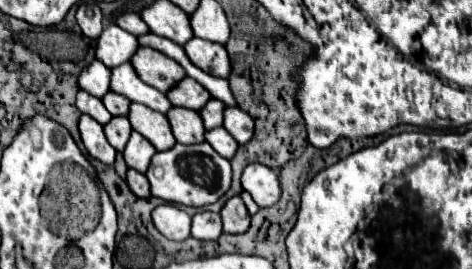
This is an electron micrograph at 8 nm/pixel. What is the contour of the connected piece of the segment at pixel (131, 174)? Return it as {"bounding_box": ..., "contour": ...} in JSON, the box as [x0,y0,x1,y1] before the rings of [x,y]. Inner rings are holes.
{"bounding_box":[126,168,150,198],"contour":[[[128,168],[128,172],[126,172],[126,184],[138,198],[148,198],[150,196],[150,186],[148,186],[146,176],[132,170],[132,168]]]}

